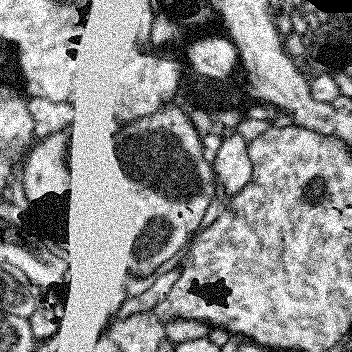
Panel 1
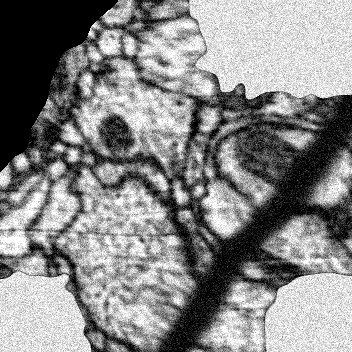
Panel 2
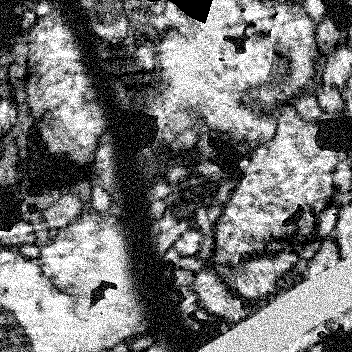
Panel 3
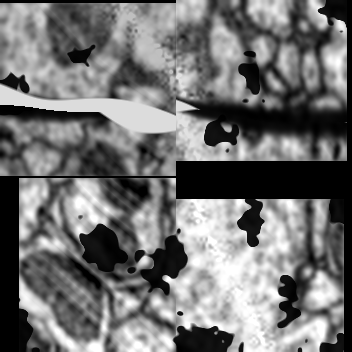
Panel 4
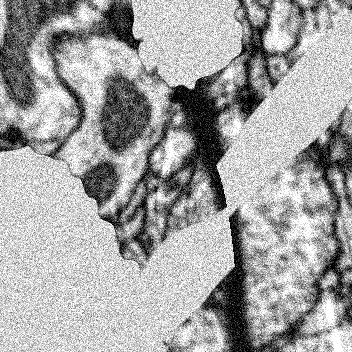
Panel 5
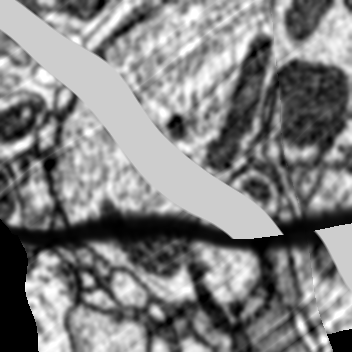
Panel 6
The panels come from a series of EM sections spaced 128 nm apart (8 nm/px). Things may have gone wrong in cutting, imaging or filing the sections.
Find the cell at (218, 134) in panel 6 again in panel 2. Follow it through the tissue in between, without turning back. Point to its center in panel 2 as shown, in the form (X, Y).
(128, 247)

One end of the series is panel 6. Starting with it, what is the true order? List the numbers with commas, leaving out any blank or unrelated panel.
6, 1, 4, 5, 2, 3

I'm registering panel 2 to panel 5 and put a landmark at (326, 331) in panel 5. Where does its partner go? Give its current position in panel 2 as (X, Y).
(23, 231)

